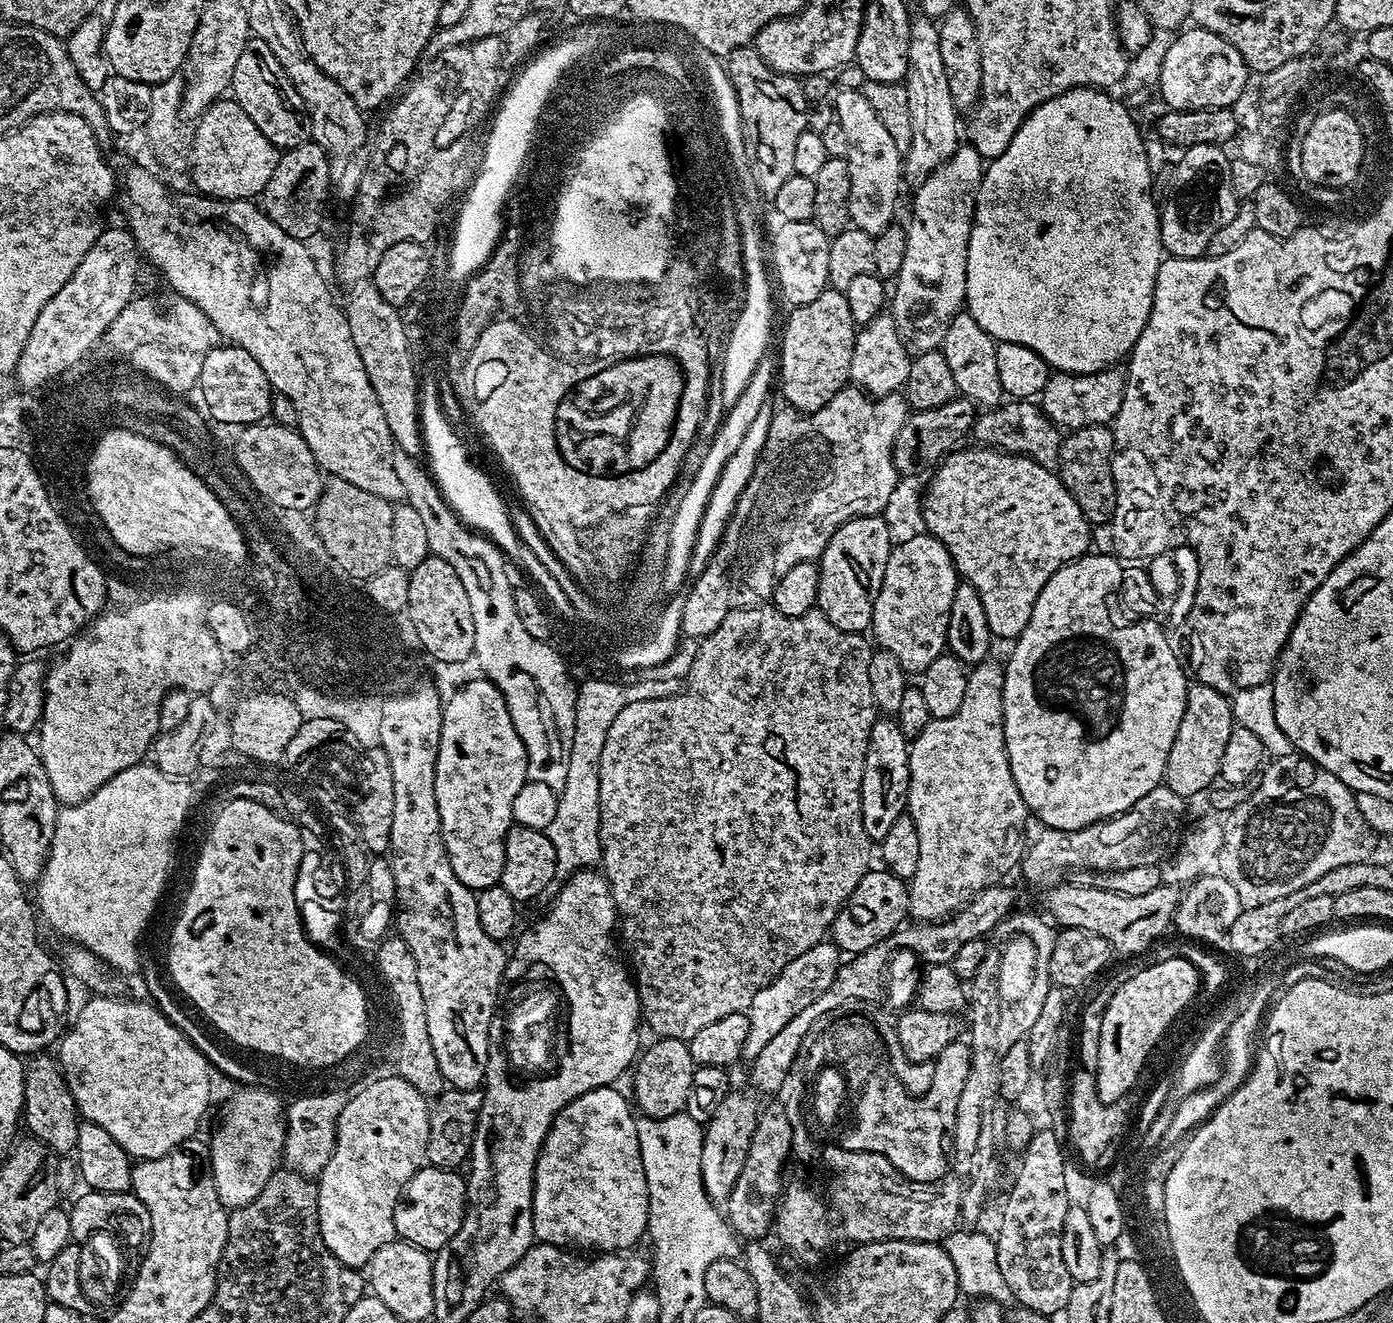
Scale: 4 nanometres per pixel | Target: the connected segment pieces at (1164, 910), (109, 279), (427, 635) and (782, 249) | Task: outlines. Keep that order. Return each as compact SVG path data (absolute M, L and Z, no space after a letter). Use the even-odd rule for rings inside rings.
M1061 882L1059 884L1051 885L1047 889L1048 892L1044 896L1043 911L1060 928L1081 928L1082 930L1094 930L1098 934L1102 934L1102 938L1106 938L1106 942L1112 947L1113 953L1124 956L1136 956L1139 952L1147 953L1152 944L1159 941L1164 935L1163 932L1167 928L1173 927L1176 918L1176 908L1180 904L1180 897L1182 895L1181 889L1174 885L1160 883L1156 889L1151 890L1148 894L1131 895L1127 897L1126 894L1114 893L1108 889L1093 888L1088 882L1083 884L1067 884Z
M127 227L101 230L96 244L86 250L86 258L78 262L78 270L74 270L62 290L42 306L42 314L38 314L34 330L30 330L30 338L16 367L14 380L17 385L21 384L21 389L43 389L43 380L75 369L93 351L95 343L137 295L136 271L140 260L142 264L142 253Z
M428 555L425 560L418 562L416 568L411 569L408 578L408 606L406 620L414 624L416 639L421 649L425 648L440 664L460 664L463 660L473 659L474 646L474 614L470 614L470 598L466 598L466 590L458 573L450 562L442 562L442 558Z
M786 220L779 226L781 228L772 236L772 262L770 258L775 283L776 280L780 283L780 292L789 300L789 305L799 306L814 302L814 298L818 298L818 294L822 294L829 287L831 239L812 220Z

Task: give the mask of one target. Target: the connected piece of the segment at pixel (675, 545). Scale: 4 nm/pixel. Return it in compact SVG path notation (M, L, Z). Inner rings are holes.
M755 370L746 386L746 390L742 390L742 398L738 398L738 402L734 402L734 406L727 409L726 415L728 417L721 422L720 429L715 430L713 446L710 449L710 454L707 455L707 459L703 460L702 468L687 485L689 488L684 492L684 501L677 506L676 513L672 516L672 529L669 530L668 542L666 541L666 550L672 554L672 568L676 568L676 576L680 576L680 572L688 573L688 563L694 554L702 514L706 514L710 494L714 490L714 486L718 482L718 478L722 474L730 454L734 454L734 450L738 450L738 445L742 442L742 438L746 437L747 430L758 415L758 410L761 410L764 405L769 403L768 391L774 388L774 377L777 372L778 370L768 370L771 376L764 376L764 374L760 374L759 370Z

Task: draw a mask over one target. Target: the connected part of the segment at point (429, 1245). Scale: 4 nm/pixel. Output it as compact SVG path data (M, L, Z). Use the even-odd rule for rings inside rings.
M425 1166L410 1178L394 1210L394 1226L399 1239L418 1246L429 1254L439 1252L464 1221L464 1207L468 1205L468 1186L459 1171L450 1168Z

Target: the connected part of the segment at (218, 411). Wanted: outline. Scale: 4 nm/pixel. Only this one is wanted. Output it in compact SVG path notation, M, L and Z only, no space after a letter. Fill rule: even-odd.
M219 346L206 354L202 363L202 372L198 383L198 393L204 399L203 407L208 407L207 415L220 423L228 424L259 424L269 419L268 411L272 408L274 393L266 374L262 374L262 366L254 362L246 350L235 346Z

